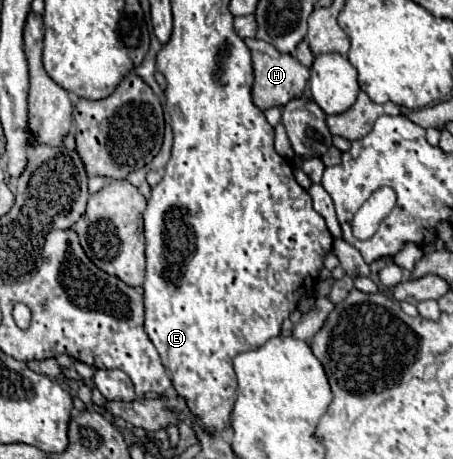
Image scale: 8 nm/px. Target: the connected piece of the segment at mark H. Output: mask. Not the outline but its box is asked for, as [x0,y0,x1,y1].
[246,39,310,111]

